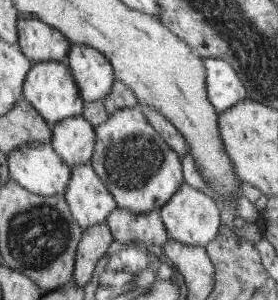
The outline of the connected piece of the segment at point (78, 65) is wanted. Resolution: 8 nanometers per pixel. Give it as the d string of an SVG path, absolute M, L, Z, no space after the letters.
M72 44L67 57L84 101L105 100L116 81L111 61L99 50L86 44Z

